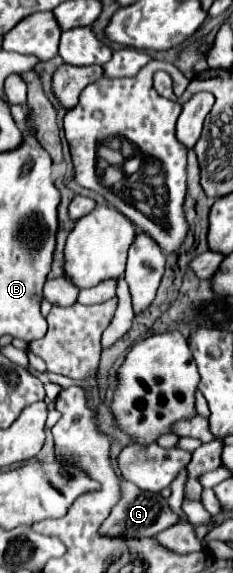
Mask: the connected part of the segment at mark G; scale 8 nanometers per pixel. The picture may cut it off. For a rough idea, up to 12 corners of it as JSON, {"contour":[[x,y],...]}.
{"contour":[[129,481],[99,535],[145,539],[175,525],[159,493]]}

